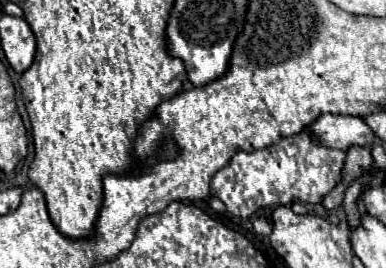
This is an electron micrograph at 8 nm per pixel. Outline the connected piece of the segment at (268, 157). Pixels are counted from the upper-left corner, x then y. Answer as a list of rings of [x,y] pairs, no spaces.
[[[295,134],[279,140],[277,144],[255,150],[251,154],[237,152],[231,162],[221,168],[211,180],[211,196],[225,202],[227,212],[233,216],[249,218],[263,206],[279,204],[319,204],[323,196],[339,182],[345,152],[325,148],[309,134]]]

